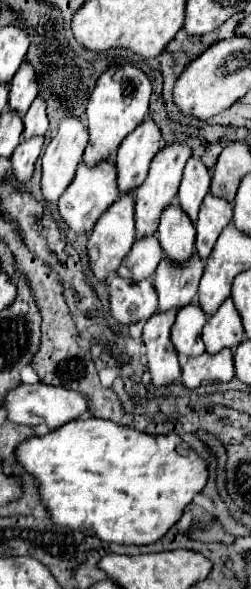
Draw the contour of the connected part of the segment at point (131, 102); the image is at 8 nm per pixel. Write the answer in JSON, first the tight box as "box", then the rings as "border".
{"box":[84,63,152,165],"border":[[[130,63],[110,65],[98,77],[86,109],[90,141],[84,151],[84,161],[88,165],[96,165],[102,159],[110,159],[110,155],[120,147],[122,139],[146,119],[150,95],[152,95],[152,81],[140,67],[134,67]]]}

